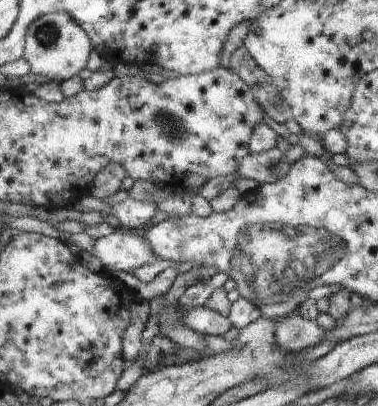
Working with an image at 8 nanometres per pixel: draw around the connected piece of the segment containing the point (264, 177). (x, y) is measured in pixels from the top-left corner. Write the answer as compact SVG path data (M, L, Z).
M276 147L267 151L249 153L237 167L238 176L252 179L258 184L268 184L281 179L289 171L289 165Z

